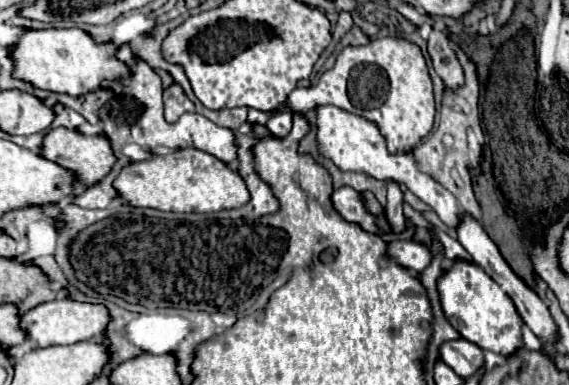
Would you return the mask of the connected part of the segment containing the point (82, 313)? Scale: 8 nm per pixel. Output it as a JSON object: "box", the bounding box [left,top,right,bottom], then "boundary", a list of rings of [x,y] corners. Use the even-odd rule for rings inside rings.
{"box":[19,290,109,349],"boundary":[[[59,290],[55,301],[37,305],[35,309],[27,311],[19,319],[19,327],[25,331],[27,341],[35,341],[39,349],[51,345],[73,345],[79,341],[101,341],[105,335],[105,327],[109,323],[109,313],[105,305],[91,305],[91,303],[77,303],[66,298]]]}

